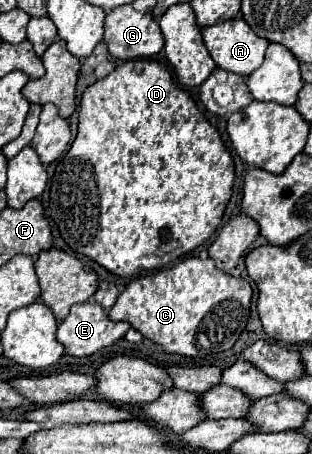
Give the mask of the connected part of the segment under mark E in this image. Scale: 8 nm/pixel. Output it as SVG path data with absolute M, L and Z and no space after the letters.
M85 302L71 306L69 316L57 328L57 340L69 356L83 358L113 346L129 328L127 322L111 322L97 302Z

